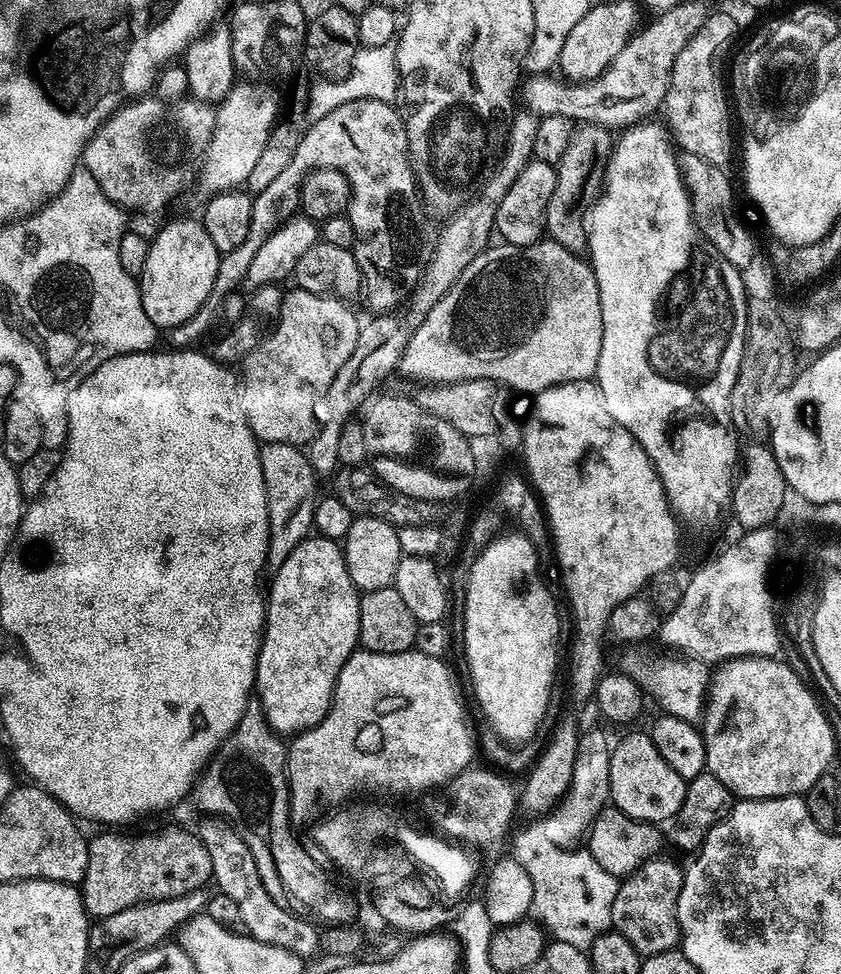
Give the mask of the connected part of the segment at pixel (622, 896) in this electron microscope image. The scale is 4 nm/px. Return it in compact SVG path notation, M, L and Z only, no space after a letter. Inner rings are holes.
M653 858L623 877L612 907L612 928L624 935L641 957L673 951L680 942L678 894L682 894L684 874L672 860Z

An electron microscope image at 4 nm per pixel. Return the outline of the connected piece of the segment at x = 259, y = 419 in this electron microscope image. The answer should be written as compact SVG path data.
M293 287L291 291L284 292L284 301L278 309L277 316L280 317L276 320L276 329L269 336L267 333L259 346L242 362L242 399L248 425L257 441L307 446L315 438L318 429L314 416L317 399L327 393L338 370L354 352L362 324L360 320L356 321L355 314L344 305L347 303L343 299L305 288Z

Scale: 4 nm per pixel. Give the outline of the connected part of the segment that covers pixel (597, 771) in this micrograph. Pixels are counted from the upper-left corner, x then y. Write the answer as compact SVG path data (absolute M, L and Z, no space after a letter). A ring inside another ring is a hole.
M592 728L589 732L585 731L580 738L580 745L578 746L578 754L576 755L576 769L574 770L574 778L572 779L571 791L569 791L566 799L563 801L562 809L564 813L561 814L557 820L548 818L544 820L546 826L546 835L550 841L554 842L557 850L568 850L573 847L572 844L576 839L583 837L585 833L591 829L592 821L595 820L596 815L600 809L609 803L610 797L608 791L610 790L610 758L612 757L612 748L608 740L604 737L604 732L600 728Z

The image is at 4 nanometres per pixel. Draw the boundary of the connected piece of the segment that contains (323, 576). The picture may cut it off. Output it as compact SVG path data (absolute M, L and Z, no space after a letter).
M319 534L309 535L294 548L294 554L290 554L290 558L286 558L286 562L280 568L275 569L272 580L272 589L266 592L266 611L264 613L264 640L260 643L260 653L258 654L258 662L256 663L256 683L254 685L255 695L260 695L258 700L259 707L263 708L264 716L270 722L270 726L275 732L281 734L299 734L305 732L306 729L312 728L315 724L320 724L322 718L326 718L326 714L332 705L332 695L336 689L338 682L338 674L342 670L342 666L357 651L360 643L360 635L358 634L358 606L360 605L361 593L354 586L354 582L348 573L348 567L344 561L344 549L337 541L327 540L326 537Z

